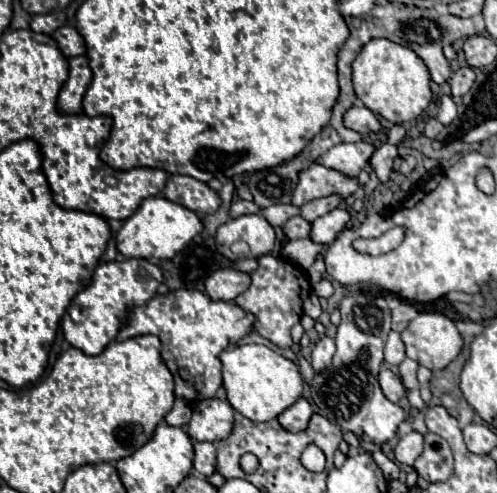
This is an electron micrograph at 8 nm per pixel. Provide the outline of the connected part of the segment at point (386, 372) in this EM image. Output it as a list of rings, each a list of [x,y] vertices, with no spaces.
[[[382,367],[382,369],[380,369],[380,373],[378,373],[378,383],[380,383],[384,395],[386,395],[392,403],[398,403],[398,401],[406,395],[406,389],[404,389],[400,377],[398,377],[394,371],[390,371],[388,367]]]

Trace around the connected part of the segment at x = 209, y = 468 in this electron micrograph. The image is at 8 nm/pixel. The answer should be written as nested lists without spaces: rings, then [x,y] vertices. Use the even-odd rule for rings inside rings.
[[[194,443],[194,469],[210,477],[216,473],[216,445],[214,443]]]

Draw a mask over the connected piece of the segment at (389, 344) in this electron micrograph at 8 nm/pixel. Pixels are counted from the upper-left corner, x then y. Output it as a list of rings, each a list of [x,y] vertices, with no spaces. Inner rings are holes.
[[[392,331],[388,335],[388,341],[386,341],[386,347],[384,347],[384,359],[386,363],[390,365],[400,365],[404,359],[406,359],[406,351],[404,351],[404,343],[400,339],[400,333]]]

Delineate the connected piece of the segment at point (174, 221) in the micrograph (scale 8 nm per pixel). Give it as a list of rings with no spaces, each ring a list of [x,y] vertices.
[[[148,197],[142,201],[136,213],[124,221],[116,235],[116,247],[124,257],[172,259],[172,255],[182,251],[196,235],[202,233],[202,229],[202,219],[194,211],[188,211],[186,207],[180,207],[178,203],[172,203],[164,197]]]

